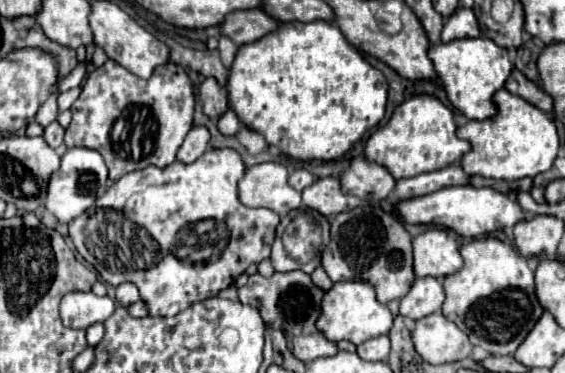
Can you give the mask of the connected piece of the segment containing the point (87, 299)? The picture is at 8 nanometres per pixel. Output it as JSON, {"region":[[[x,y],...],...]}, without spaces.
{"region":[[[67,293],[61,301],[61,321],[71,329],[87,329],[93,323],[103,323],[115,309],[115,303],[109,297],[97,297],[93,293]]]}

